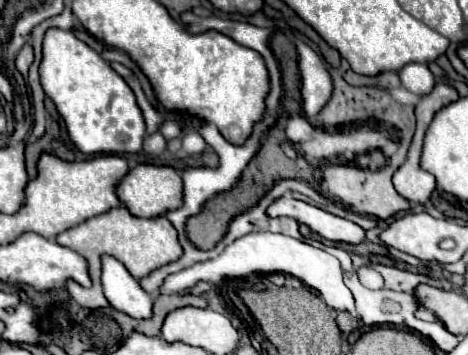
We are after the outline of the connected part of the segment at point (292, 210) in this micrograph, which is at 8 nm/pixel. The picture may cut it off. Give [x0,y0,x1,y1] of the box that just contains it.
[268,195,364,243]

